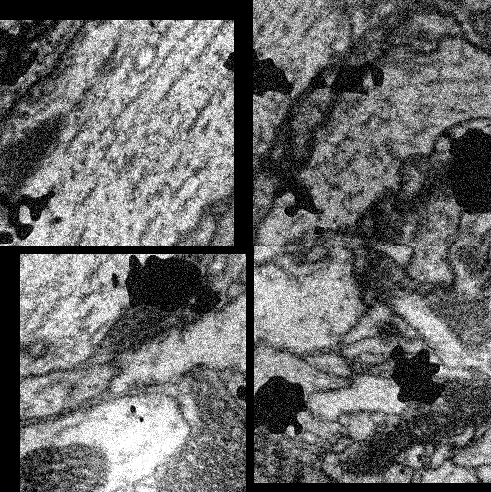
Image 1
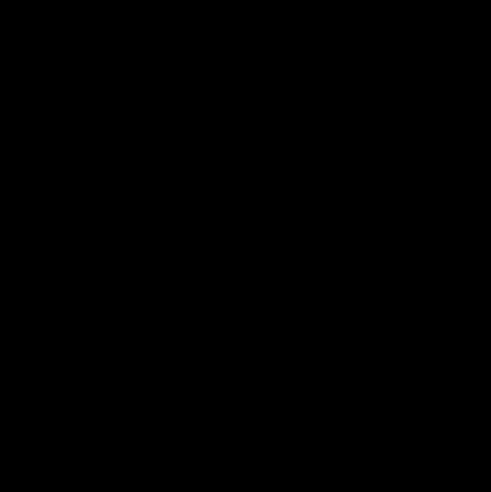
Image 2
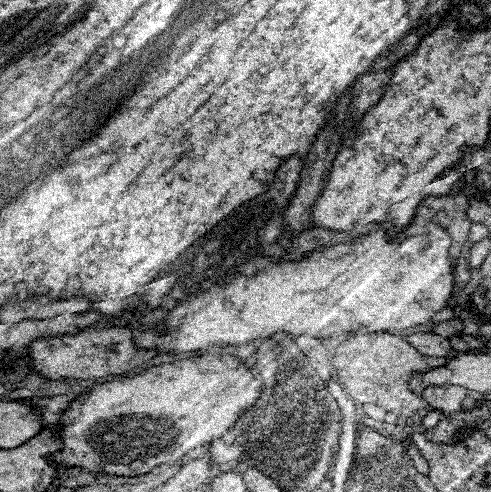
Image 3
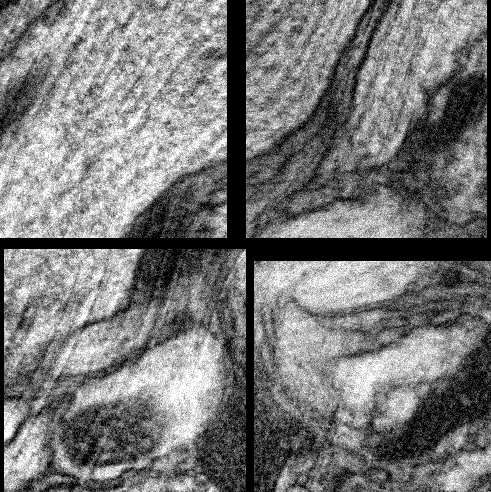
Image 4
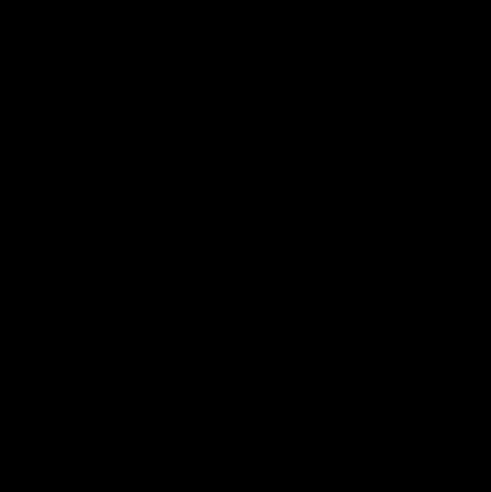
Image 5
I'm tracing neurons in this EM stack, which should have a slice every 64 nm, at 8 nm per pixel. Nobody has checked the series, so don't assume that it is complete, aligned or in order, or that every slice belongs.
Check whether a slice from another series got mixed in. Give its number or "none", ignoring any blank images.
none

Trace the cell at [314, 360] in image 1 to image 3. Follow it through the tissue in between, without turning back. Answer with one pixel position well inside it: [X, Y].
[428, 344]

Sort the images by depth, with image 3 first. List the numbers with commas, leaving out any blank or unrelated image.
3, 1, 4

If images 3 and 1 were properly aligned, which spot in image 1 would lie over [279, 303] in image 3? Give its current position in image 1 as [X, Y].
[201, 346]

